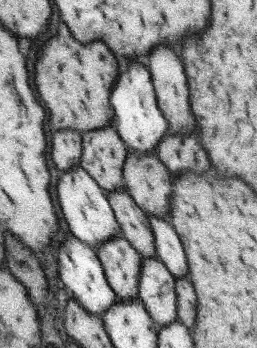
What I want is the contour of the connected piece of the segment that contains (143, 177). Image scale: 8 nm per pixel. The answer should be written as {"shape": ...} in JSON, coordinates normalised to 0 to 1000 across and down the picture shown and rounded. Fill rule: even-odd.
{"shape":[[[498,425],[479,474],[482,540],[553,606],[661,635],[658,578],[677,557],[665,509],[603,431],[541,440]]]}

